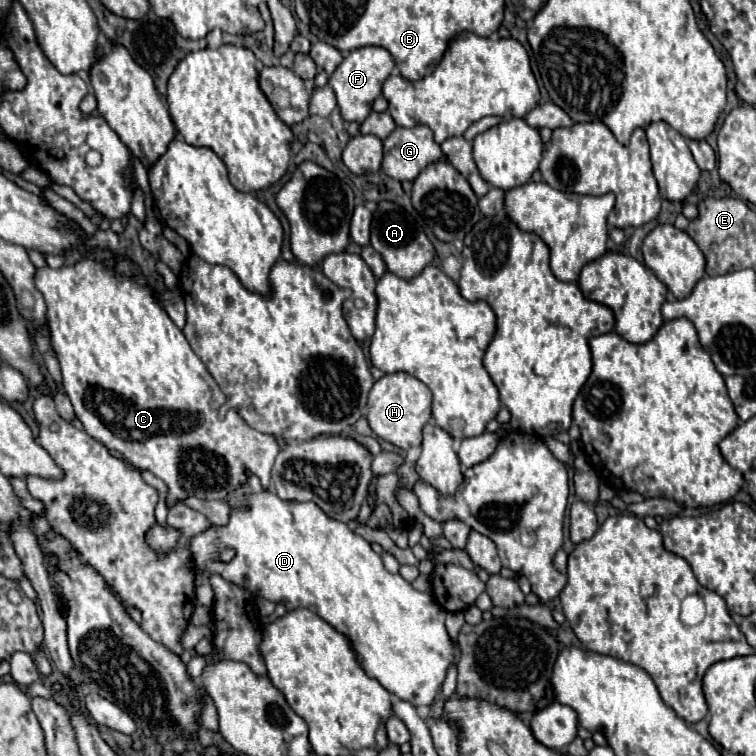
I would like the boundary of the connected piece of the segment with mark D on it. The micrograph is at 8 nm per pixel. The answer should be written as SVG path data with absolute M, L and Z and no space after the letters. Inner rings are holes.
M246 472L246 482L240 484L240 488L228 492L226 504L230 506L228 524L212 524L204 532L192 536L188 544L194 566L202 574L218 574L240 588L248 588L254 596L262 596L276 604L282 602L286 610L308 608L352 642L368 676L378 680L390 694L396 694L414 706L428 706L434 702L446 670L454 662L454 644L444 626L446 612L430 594L414 590L400 574L390 574L384 568L382 558L370 548L370 542L352 532L348 524L332 520L312 502L280 500L274 492L262 488L258 476L252 476L250 472ZM224 548L236 552L230 562L220 560Z

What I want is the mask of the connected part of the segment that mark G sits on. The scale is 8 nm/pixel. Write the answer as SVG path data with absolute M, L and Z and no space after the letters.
M428 126L396 128L384 140L382 170L394 180L414 180L428 164L442 158Z

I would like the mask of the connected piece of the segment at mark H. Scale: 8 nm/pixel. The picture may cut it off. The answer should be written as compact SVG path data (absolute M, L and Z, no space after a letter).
M406 372L384 374L380 380L374 382L374 386L370 390L366 418L376 436L392 442L394 446L398 446L402 450L408 450L412 446L422 444L422 428L432 418L430 402L432 402L432 392L418 378L414 378Z

